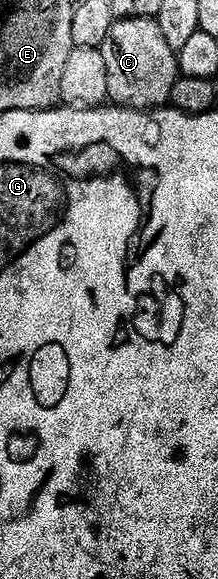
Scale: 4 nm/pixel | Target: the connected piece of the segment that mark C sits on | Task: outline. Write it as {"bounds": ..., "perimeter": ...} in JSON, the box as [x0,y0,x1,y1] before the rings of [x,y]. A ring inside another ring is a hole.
{"bounds":[102,18,182,110],"perimeter":[[[155,18],[119,19],[110,28],[110,36],[106,36],[102,49],[106,60],[108,102],[111,105],[122,106],[126,110],[159,110],[171,103],[174,84],[182,76],[180,60],[177,51],[170,48],[166,35]]]}

